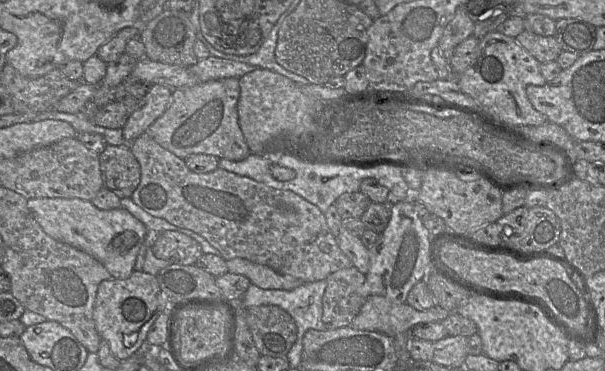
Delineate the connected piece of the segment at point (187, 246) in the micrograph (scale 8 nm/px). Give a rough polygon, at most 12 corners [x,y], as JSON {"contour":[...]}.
{"contour":[[174,231],[154,236],[152,252],[169,265],[194,265],[200,244]]}

